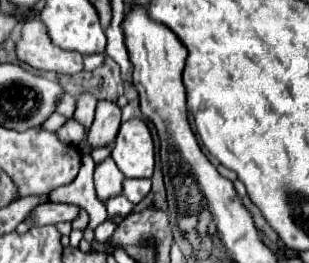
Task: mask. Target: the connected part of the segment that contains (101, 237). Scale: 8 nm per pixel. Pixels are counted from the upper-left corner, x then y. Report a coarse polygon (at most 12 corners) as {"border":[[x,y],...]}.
{"border":[[105,220],[94,229],[95,239],[102,243],[113,235],[117,224]]}

